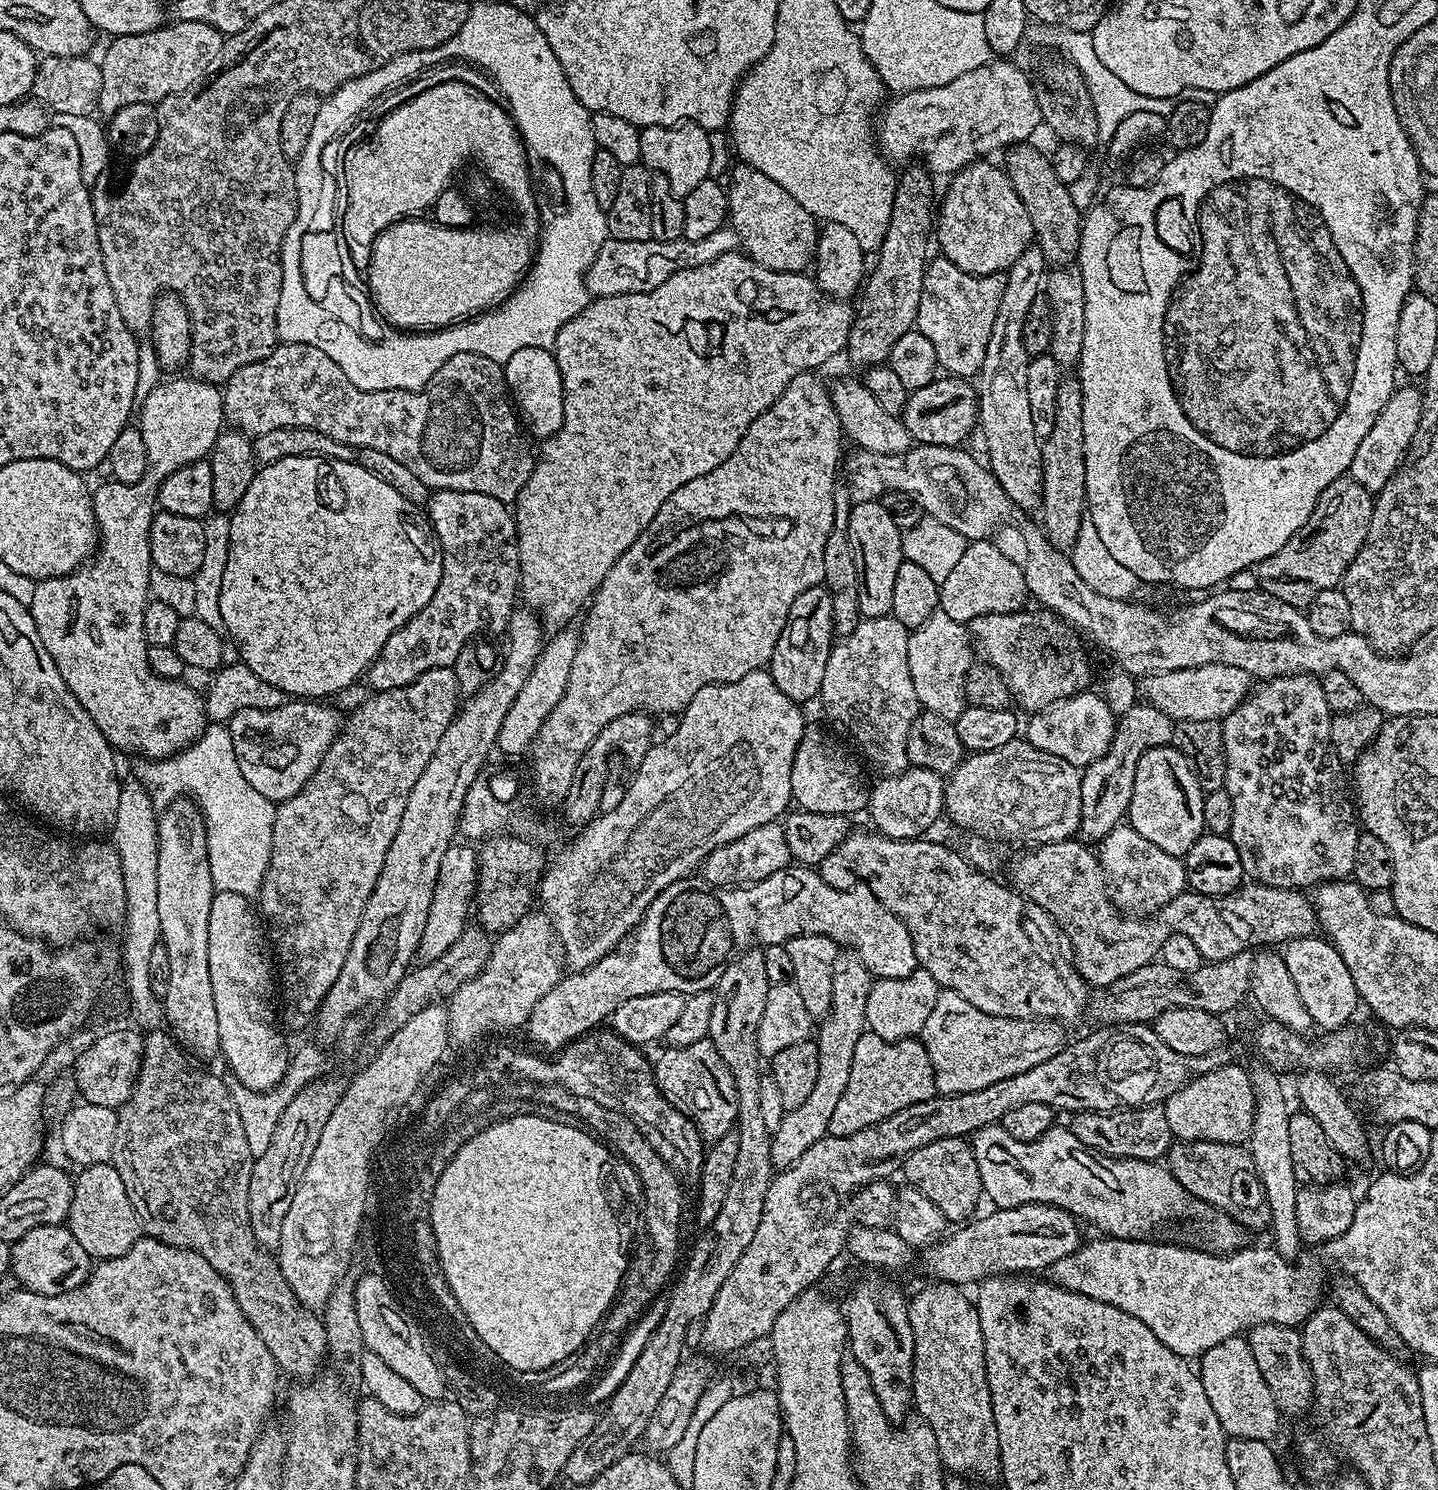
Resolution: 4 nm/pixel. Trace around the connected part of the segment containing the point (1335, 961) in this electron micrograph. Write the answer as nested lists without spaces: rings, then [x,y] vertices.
[[[1313,934],[1287,941],[1283,945],[1282,955],[1286,970],[1290,970],[1294,986],[1298,986],[1298,995],[1306,1005],[1306,1014],[1310,1014],[1313,1025],[1324,1032],[1335,1032],[1337,1028],[1345,1027],[1356,1012],[1356,1004],[1358,1008],[1358,997],[1354,978],[1350,978],[1350,970],[1346,970],[1342,954],[1338,954],[1338,950],[1327,939]]]

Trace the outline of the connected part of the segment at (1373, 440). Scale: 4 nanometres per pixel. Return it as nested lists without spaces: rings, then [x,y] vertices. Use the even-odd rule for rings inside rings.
[[[1411,386],[1409,388],[1397,388],[1392,397],[1382,406],[1378,418],[1374,418],[1374,426],[1370,426],[1370,431],[1366,433],[1366,438],[1358,446],[1358,451],[1350,462],[1347,475],[1352,480],[1358,482],[1367,492],[1373,494],[1381,492],[1390,482],[1390,478],[1405,463],[1404,455],[1408,452],[1408,447],[1413,447],[1416,431],[1422,418],[1422,394],[1420,388]]]

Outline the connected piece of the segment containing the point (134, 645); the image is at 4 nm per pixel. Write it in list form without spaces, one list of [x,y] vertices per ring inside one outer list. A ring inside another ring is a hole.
[[[168,378],[159,383],[147,394],[138,412],[138,427],[142,442],[146,442],[146,474],[142,474],[142,478],[133,484],[107,482],[92,492],[92,510],[98,529],[98,547],[94,555],[70,574],[39,581],[34,590],[34,602],[30,605],[42,646],[46,646],[50,658],[54,658],[54,666],[58,666],[58,674],[62,674],[62,682],[70,686],[70,694],[74,694],[82,710],[94,718],[94,726],[102,730],[113,749],[121,753],[137,752],[140,758],[148,760],[164,760],[181,752],[197,740],[206,727],[201,693],[184,684],[183,679],[158,678],[158,674],[150,670],[146,662],[149,643],[142,626],[150,599],[148,572],[153,571],[150,526],[158,511],[156,492],[160,483],[174,474],[174,470],[195,460],[205,459],[226,424],[224,394],[217,385],[195,378],[176,379],[180,378]]]

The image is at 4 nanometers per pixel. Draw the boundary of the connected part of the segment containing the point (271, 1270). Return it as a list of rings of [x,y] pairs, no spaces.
[[[149,1031],[144,1036],[142,1066],[136,1085],[128,1101],[116,1113],[118,1127],[114,1130],[114,1154],[110,1163],[122,1174],[126,1194],[130,1194],[130,1206],[134,1206],[138,1214],[143,1235],[166,1242],[166,1246],[202,1254],[232,1287],[242,1314],[246,1314],[258,1338],[266,1342],[266,1350],[275,1358],[277,1369],[292,1376],[304,1376],[300,1378],[315,1377],[321,1371],[320,1363],[329,1355],[323,1319],[296,1301],[294,1290],[290,1290],[286,1278],[282,1278],[279,1259],[261,1248],[250,1230],[248,1199],[253,1156],[230,1090],[216,1072],[207,1072],[204,1068],[207,1067],[189,1059],[171,1032]]]

